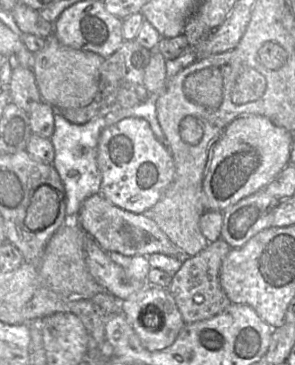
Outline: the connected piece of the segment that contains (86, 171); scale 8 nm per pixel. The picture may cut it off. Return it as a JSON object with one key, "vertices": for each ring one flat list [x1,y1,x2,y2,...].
{"vertices":[[149,94,144,102,136,106,110,112,84,124,73,124,54,110,54,131,49,140,54,149,52,165,58,172,66,192,67,219,76,219,83,201,100,192,101,173,97,166,97,146,100,133,104,128,124,118,143,118,148,122,154,137,165,143,165,136,156,117,156,100,157,96]]}

